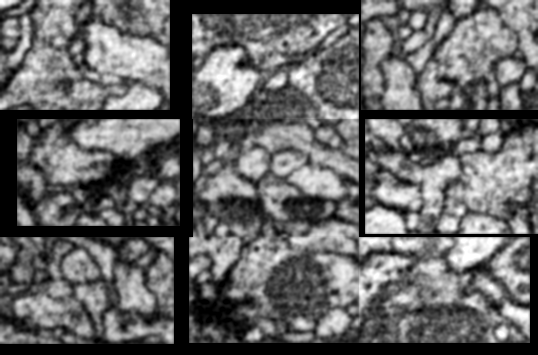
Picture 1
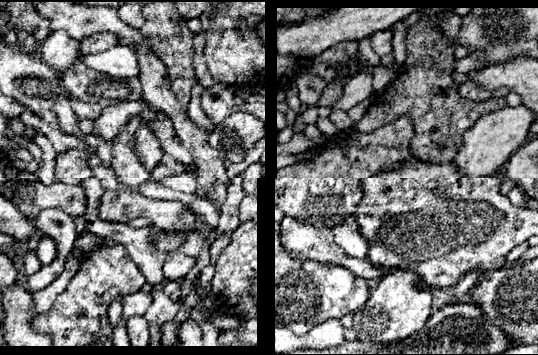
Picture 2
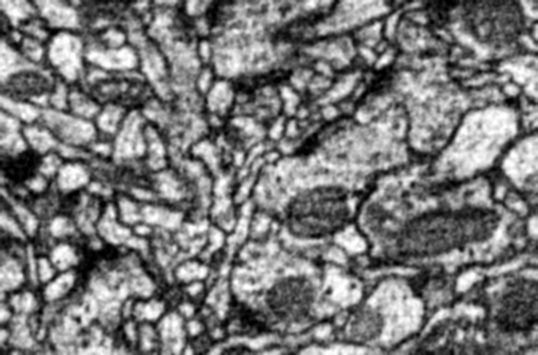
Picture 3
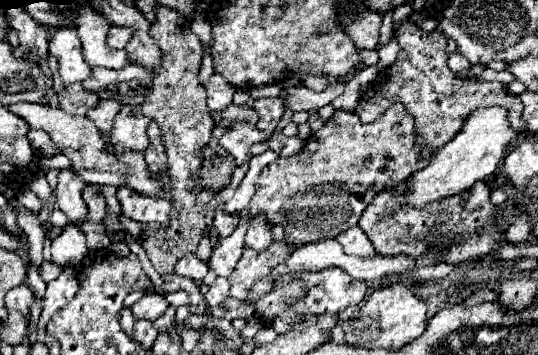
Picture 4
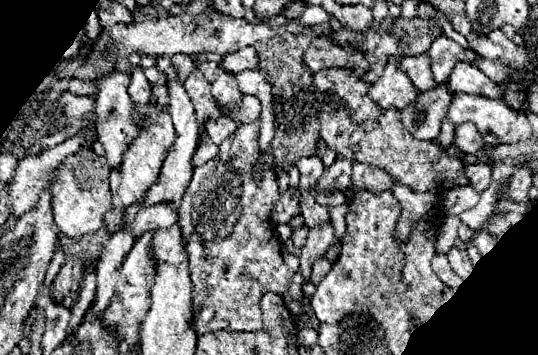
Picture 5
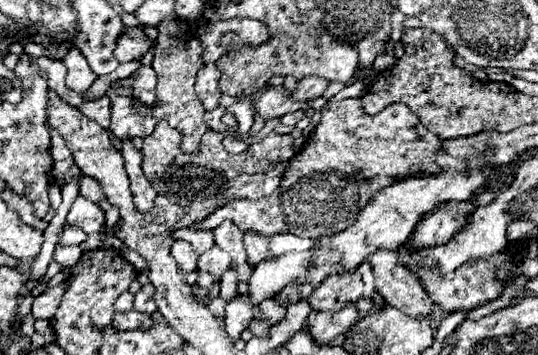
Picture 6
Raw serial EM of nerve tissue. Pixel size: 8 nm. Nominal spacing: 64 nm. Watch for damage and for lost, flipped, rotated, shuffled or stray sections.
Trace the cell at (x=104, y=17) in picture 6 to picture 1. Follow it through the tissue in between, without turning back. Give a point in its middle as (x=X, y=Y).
(x=317, y=183)

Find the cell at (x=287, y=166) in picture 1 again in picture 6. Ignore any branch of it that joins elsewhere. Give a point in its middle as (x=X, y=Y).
(x=131, y=46)

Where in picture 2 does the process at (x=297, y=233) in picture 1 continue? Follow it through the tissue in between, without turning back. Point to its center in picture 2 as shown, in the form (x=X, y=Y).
(x=85, y=111)

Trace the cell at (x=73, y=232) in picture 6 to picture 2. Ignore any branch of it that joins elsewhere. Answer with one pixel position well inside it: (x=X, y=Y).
(x=47, y=249)

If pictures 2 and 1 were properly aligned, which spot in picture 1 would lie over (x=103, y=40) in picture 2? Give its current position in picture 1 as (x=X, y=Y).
(x=300, y=158)

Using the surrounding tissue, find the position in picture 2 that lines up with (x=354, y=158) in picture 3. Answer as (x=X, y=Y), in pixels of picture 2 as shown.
(x=362, y=165)

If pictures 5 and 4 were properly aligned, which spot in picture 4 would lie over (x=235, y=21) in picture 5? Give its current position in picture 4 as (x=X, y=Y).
(x=161, y=291)

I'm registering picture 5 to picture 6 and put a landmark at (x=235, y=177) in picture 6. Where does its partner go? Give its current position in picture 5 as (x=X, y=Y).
(x=281, y=150)

